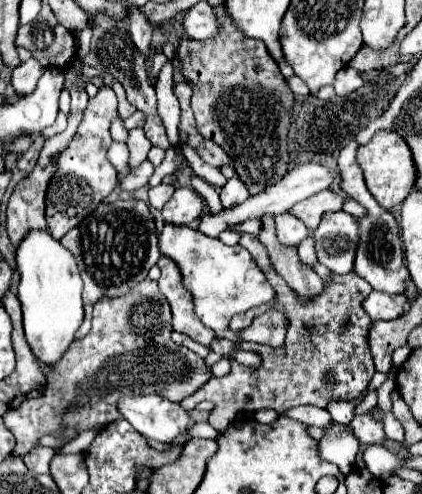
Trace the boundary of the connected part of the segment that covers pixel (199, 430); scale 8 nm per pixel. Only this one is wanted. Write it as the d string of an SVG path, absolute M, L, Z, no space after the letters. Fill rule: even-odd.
M208 422L197 423L192 426L188 431L186 441L189 441L195 437L214 439L220 435L220 433L215 430Z

